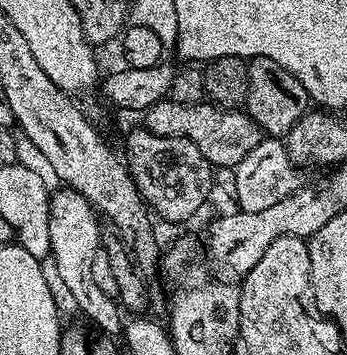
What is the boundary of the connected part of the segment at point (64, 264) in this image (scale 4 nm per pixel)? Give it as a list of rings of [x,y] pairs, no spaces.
[[[66,186],[56,187],[50,193],[50,200],[48,202],[49,242],[51,243],[49,256],[50,259],[54,260],[62,280],[65,281],[66,288],[73,293],[78,311],[80,313],[84,312],[103,331],[100,333],[122,333],[125,328],[125,320],[124,317],[119,317],[121,308],[117,303],[116,297],[105,294],[105,290],[99,289],[97,282],[93,282],[93,258],[101,251],[101,231],[99,232],[99,222],[95,216],[97,217],[97,212],[93,207],[92,201],[86,200],[76,188]]]

